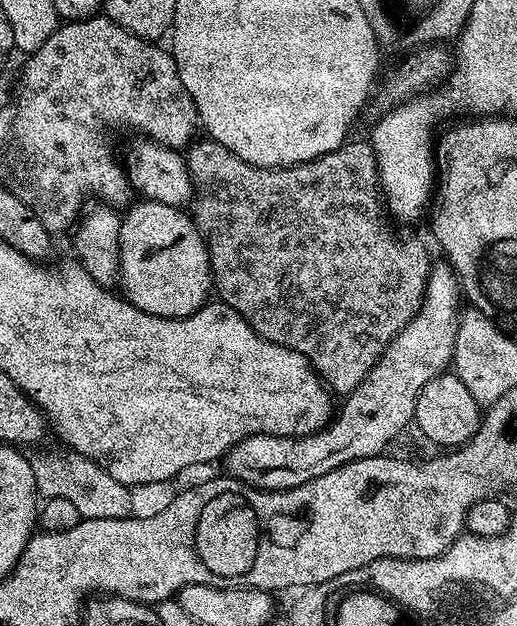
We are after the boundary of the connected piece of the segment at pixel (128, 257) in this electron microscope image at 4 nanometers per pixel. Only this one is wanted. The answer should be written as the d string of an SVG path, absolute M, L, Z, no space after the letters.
M142 199L137 203L141 204L134 203L121 216L119 229L119 250L121 251L119 288L124 299L147 314L155 314L163 318L183 318L195 314L210 299L213 271L209 265L205 240L199 234L197 225L193 223L192 215L179 208L163 206L163 202L158 200Z

